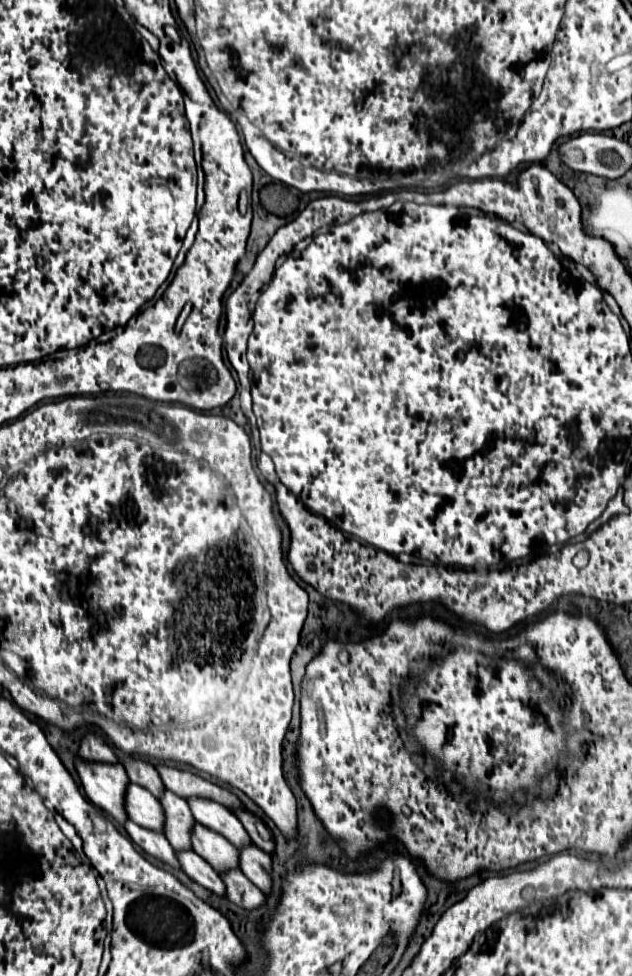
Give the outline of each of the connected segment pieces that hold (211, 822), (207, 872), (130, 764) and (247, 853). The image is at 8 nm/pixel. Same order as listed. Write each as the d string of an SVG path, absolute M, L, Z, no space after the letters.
M187 799L187 801L195 819L201 821L201 825L209 825L209 829L213 829L215 833L221 833L235 847L249 845L251 841L249 833L229 809L209 799Z
M179 851L177 859L181 863L181 869L187 873L191 881L213 891L215 895L225 897L225 883L221 883L219 873L205 859L201 859L195 851Z
M131 759L123 765L133 783L149 789L155 797L161 797L161 789L165 789L165 785L161 781L161 775L157 773L157 769L151 763L145 763L141 759Z
M257 845L243 847L243 849L239 849L239 853L241 853L239 863L241 863L241 871L245 873L245 877L249 877L249 881L253 881L253 885L257 885L265 895L269 895L271 885L273 885L271 857L265 851L261 851Z

